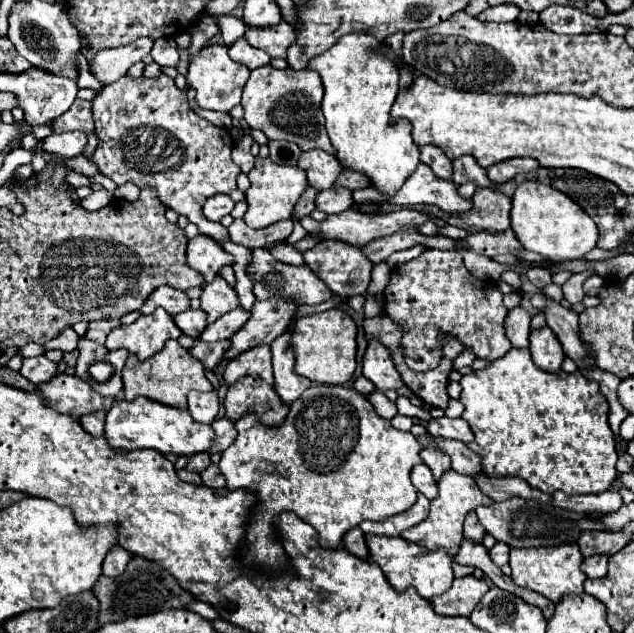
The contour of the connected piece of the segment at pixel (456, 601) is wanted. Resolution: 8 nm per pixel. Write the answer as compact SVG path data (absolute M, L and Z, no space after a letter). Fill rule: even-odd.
M474 575L454 579L452 587L442 593L440 597L432 597L432 609L440 615L470 615L472 609L478 605L480 597L488 591L484 579L476 579Z

